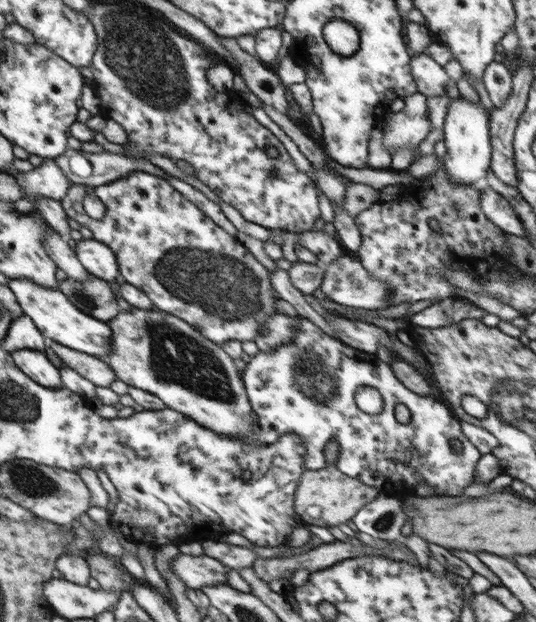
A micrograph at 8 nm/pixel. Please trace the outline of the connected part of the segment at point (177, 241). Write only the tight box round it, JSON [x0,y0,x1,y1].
[60,171,277,344]

